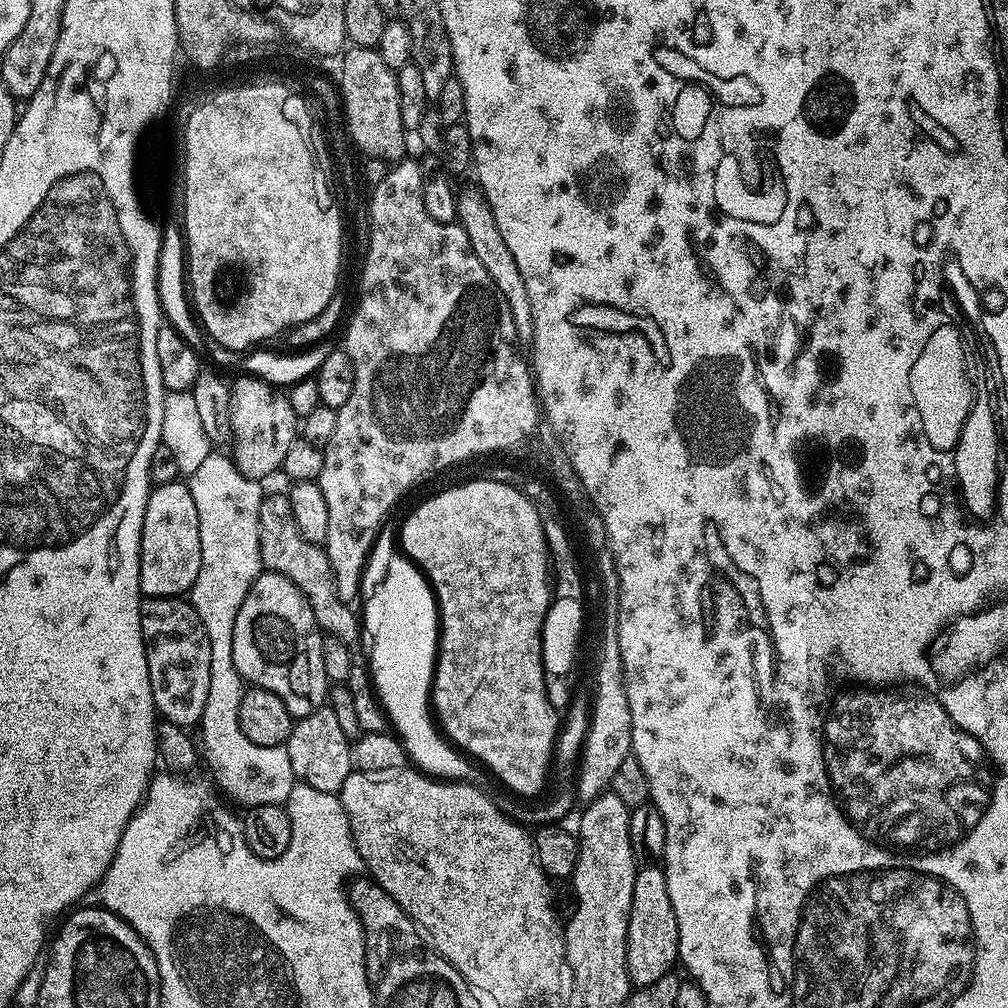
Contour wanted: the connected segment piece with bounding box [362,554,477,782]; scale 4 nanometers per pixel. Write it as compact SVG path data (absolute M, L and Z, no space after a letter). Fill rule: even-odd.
M396 555L380 585L369 594L364 616L362 612L363 631L372 635L372 683L395 735L419 771L448 782L475 781L473 761L441 735L430 711L438 651L438 605L432 585L407 556Z

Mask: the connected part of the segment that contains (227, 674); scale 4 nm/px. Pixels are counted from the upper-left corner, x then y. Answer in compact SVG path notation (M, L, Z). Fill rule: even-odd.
M220 450L210 453L198 466L198 470L194 470L194 474L187 477L186 483L190 498L194 498L194 506L198 510L198 534L202 538L202 566L190 593L190 603L202 626L206 626L206 638L210 638L210 691L206 693L206 706L198 725L198 744L202 749L202 760L204 764L208 763L219 788L242 804L242 807L284 804L296 783L287 747L258 746L258 742L250 742L250 738L246 738L240 725L240 702L244 697L246 681L240 677L234 666L234 622L238 622L238 610L242 610L242 602L246 602L250 586L254 586L262 571L258 510L266 488L261 481L242 475L236 469L236 461L231 455L224 453L223 456Z

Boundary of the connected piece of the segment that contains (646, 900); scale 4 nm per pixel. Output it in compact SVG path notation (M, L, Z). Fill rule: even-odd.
M641 867L634 878L634 894L628 915L628 979L636 986L658 982L658 978L669 975L675 969L672 967L677 967L679 959L678 918L674 906L670 906L668 877L663 867Z

